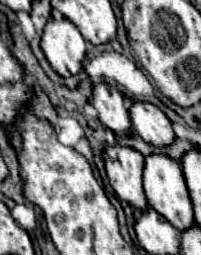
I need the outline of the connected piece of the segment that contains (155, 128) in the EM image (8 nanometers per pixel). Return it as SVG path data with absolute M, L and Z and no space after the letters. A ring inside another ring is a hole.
M132 101L130 105L132 129L148 143L164 147L174 141L174 131L170 119L152 103Z

